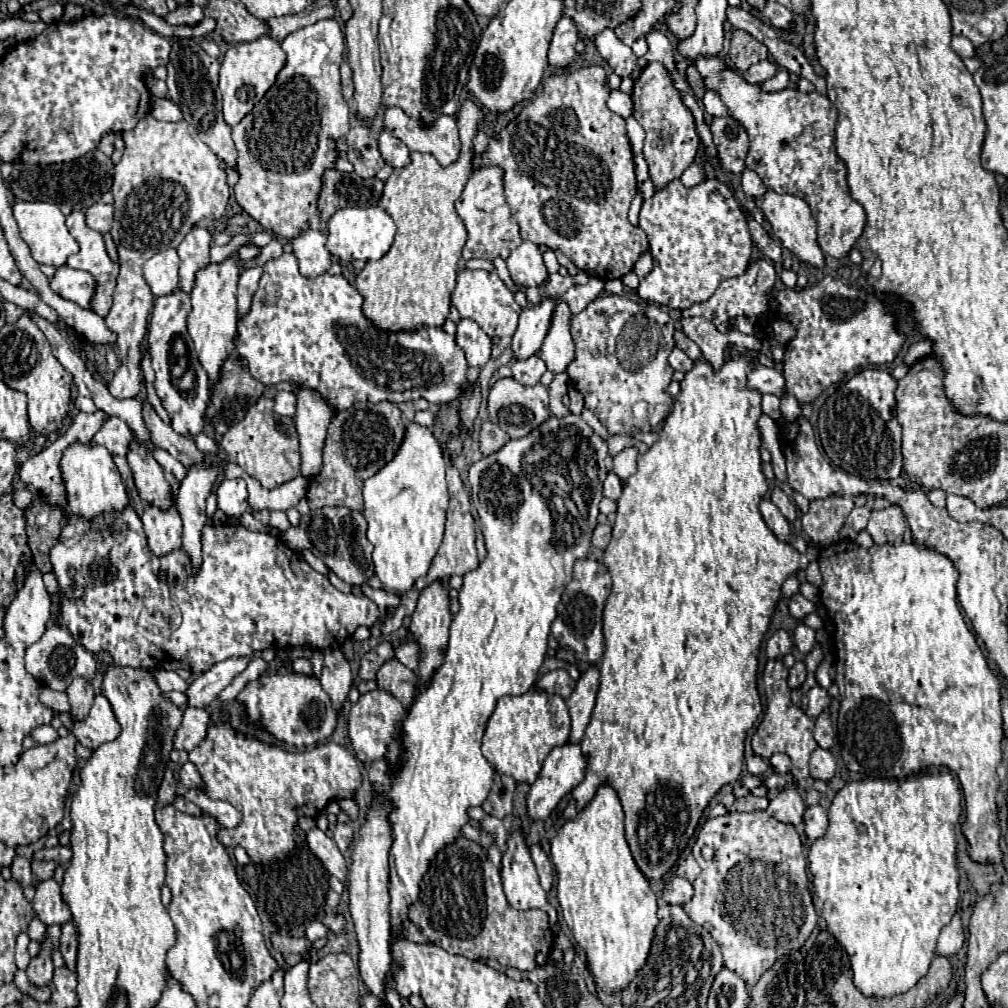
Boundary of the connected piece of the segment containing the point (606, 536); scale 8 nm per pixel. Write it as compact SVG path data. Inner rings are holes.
M609 523L607 525L597 525L595 531L593 531L591 543L599 549L605 549L609 545L609 541L611 541L611 525Z

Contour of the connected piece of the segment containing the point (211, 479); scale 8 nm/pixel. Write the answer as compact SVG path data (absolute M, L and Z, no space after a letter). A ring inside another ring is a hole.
M211 461L199 463L197 467L189 467L189 473L181 481L181 489L177 493L177 511L183 521L181 551L189 557L193 573L201 567L201 529L207 523L205 499L209 497L217 477L219 471Z

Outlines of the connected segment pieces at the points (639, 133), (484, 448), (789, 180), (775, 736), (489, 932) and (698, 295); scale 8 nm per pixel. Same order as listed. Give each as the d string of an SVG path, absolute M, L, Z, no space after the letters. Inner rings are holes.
M629 117L627 119L627 133L629 133L629 139L631 139L631 149L633 149L633 155L639 155L641 149L643 149L643 141L645 141L645 131L643 127L633 119Z
M485 421L483 427L481 427L481 433L479 433L479 445L481 445L481 453L483 455L491 455L495 451L499 451L511 437L501 429L497 427L495 423L491 421Z
M699 55L693 63L701 73L705 87L721 97L729 115L747 131L751 143L747 167L775 193L789 193L807 201L817 221L817 241L823 253L835 259L845 257L863 233L865 211L851 199L845 179L847 169L835 153L837 109L831 105L829 97L817 91L799 93L797 89L765 93L761 91L761 85L747 83L721 55Z
M767 661L765 671L763 671L763 683L765 683L765 693L767 693L767 711L763 721L757 727L757 733L753 735L753 751L755 755L769 759L773 753L785 753L791 757L793 767L791 773L793 777L807 779L809 777L809 755L817 749L817 741L813 739L813 727L815 721L809 719L799 707L795 707L789 699L789 685L787 685L787 667L783 661Z
M459 837L455 843L447 845L443 851L437 853L435 861L431 863L429 871L421 881L419 903L415 903L409 909L409 919L421 927L423 935L431 943L443 947L453 955L463 955L467 959L495 959L503 967L517 967L521 971L531 971L533 967L537 967L537 955L539 963L541 959L545 961L553 941L547 913L541 909L531 911L513 909L505 899L499 869L487 857L487 849L465 837Z
M705 179L697 187L685 187L681 181L671 181L665 189L655 193L651 199L643 201L639 213L639 227L647 233L649 239L653 271L641 279L637 293L649 303L667 305L675 311L683 311L695 303L707 301L723 279L743 275L753 251L753 241L749 235L745 215L741 213L733 191L719 179Z

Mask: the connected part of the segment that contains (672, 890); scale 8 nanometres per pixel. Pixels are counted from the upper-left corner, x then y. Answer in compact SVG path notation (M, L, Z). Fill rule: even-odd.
M669 877L663 889L663 899L671 905L685 905L693 897L693 885L681 877Z

